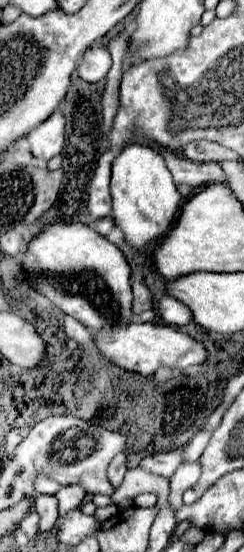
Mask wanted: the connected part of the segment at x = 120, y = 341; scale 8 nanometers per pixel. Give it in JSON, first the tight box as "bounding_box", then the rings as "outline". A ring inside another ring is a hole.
{"bounding_box":[94,323,208,375],"outline":[[[132,323],[126,327],[112,327],[102,329],[94,335],[96,347],[102,351],[104,357],[114,361],[118,367],[136,371],[140,375],[154,375],[160,367],[170,369],[184,369],[192,365],[202,365],[208,359],[206,347],[190,337],[188,333],[178,331],[172,325],[160,325],[160,323]]]}

